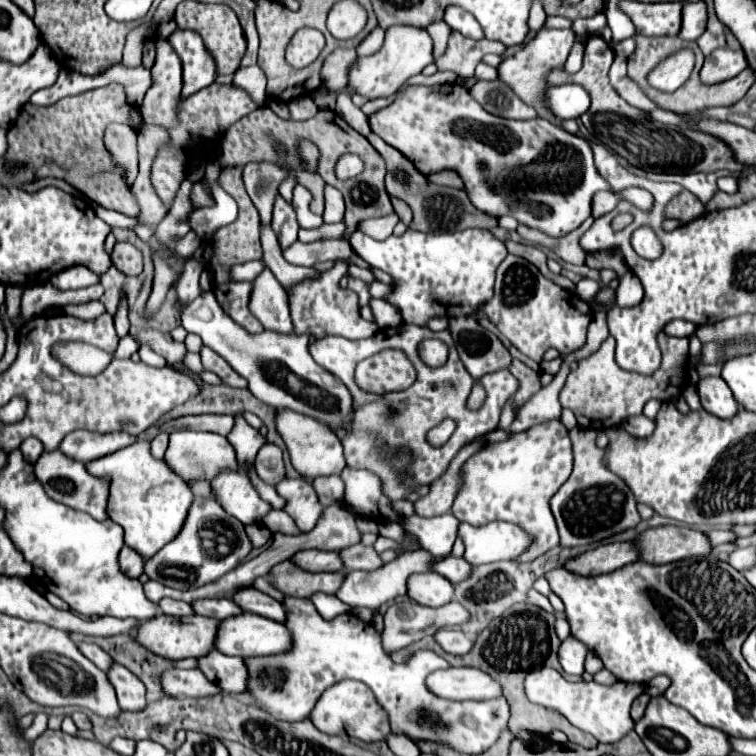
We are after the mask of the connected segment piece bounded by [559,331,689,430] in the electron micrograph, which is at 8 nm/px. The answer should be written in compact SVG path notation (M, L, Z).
M662 331L657 336L657 342L663 355L662 364L651 376L643 376L621 370L621 366L615 362L615 340L607 338L593 356L581 360L577 370L569 372L567 382L559 394L561 406L573 410L581 426L599 430L619 426L631 414L641 414L645 402L651 398L659 398L663 402L674 400L685 388L685 358L689 340L667 336Z

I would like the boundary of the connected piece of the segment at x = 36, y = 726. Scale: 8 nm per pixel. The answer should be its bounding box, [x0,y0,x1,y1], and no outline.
[25,712,47,742]

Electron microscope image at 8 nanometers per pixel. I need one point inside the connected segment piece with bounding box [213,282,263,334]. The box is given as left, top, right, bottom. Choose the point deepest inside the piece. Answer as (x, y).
(233, 297)

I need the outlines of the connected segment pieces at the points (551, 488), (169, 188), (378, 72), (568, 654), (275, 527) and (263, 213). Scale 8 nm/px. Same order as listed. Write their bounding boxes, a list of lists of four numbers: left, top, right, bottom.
[[451,420,571,560],[141,38,259,208],[347,24,433,100],[559,636,589,676],[261,510,299,534],[243,162,289,226]]

